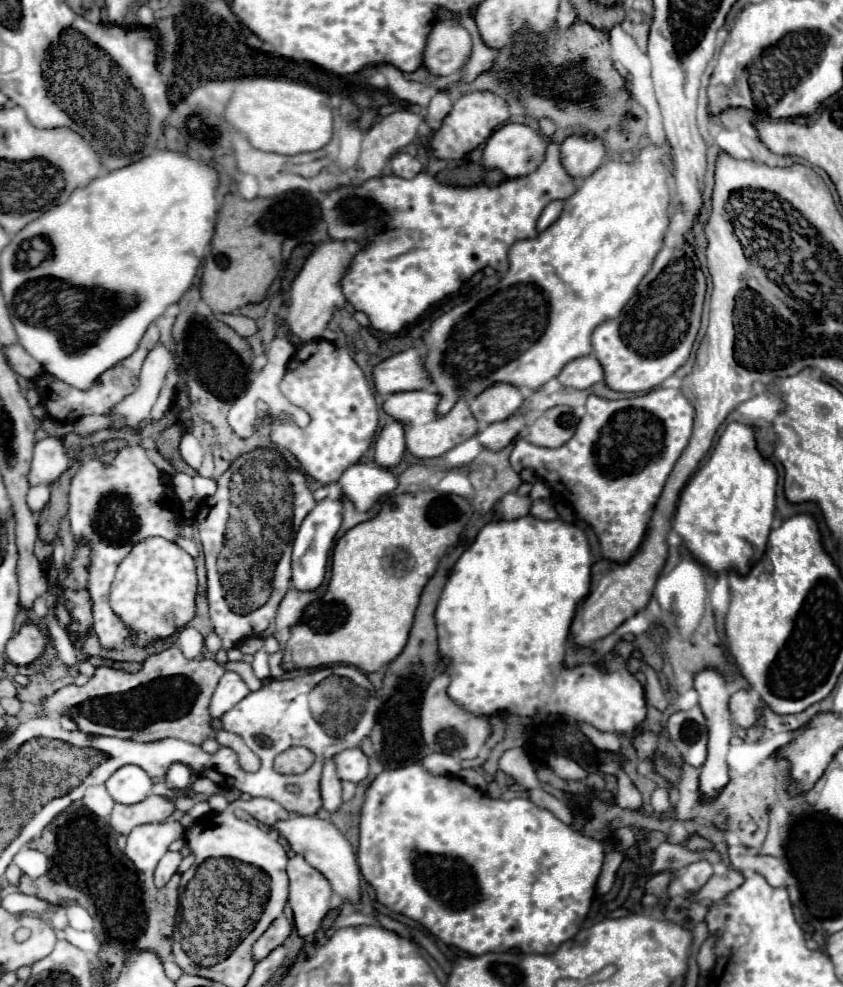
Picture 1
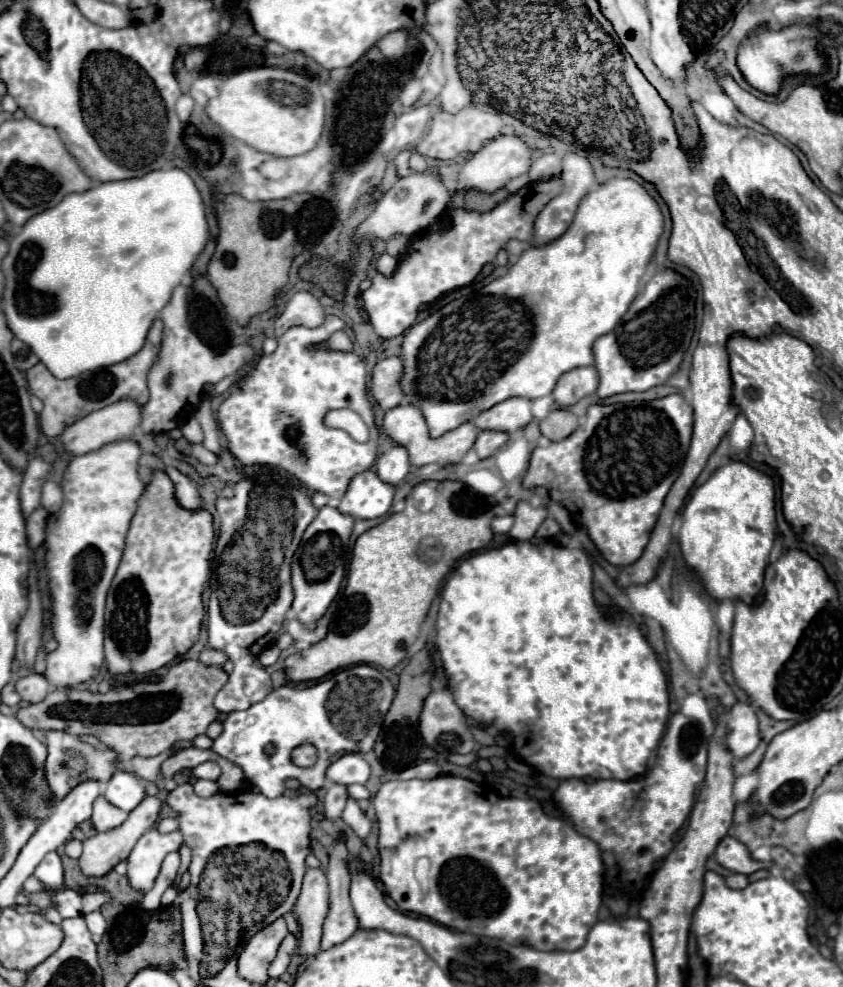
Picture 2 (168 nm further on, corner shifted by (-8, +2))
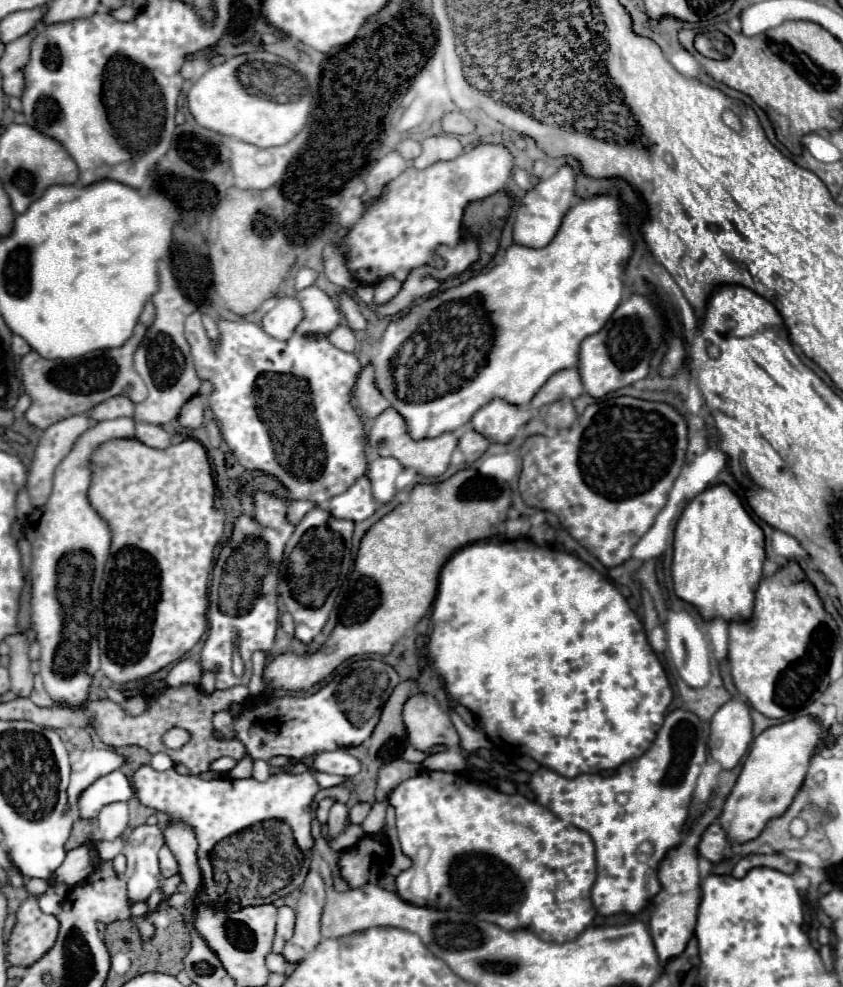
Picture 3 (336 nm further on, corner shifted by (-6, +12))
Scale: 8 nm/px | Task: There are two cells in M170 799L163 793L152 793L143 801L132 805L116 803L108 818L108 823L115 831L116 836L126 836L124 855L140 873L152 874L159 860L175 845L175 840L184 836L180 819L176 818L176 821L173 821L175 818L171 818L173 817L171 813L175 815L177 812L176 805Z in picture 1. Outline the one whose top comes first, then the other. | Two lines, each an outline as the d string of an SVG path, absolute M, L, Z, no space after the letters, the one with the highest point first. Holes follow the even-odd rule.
M152 793L143 801L132 805L116 803L108 823L118 837L129 835L139 825L166 822L173 817L171 813L177 813L176 805L170 799L163 793Z
M174 819L139 825L126 835L124 855L138 872L152 874L159 860L175 845L175 840L184 836L180 819L173 821Z

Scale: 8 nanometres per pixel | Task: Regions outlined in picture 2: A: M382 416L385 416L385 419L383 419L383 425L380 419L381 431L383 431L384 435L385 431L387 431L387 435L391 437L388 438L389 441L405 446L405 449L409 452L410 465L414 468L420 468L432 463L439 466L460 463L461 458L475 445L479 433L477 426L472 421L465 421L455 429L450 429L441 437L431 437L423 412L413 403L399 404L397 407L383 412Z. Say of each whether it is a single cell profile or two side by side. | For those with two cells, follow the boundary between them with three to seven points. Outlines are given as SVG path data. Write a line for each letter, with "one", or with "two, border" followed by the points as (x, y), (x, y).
A: one

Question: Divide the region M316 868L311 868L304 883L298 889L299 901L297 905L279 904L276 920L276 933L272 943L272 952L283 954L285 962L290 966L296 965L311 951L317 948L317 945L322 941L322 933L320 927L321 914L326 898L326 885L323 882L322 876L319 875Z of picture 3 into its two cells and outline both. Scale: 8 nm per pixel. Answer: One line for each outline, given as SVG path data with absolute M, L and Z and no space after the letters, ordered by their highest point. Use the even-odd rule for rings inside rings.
M311 868L298 889L299 901L294 903L296 923L293 936L285 943L283 957L290 966L296 965L322 941L321 914L326 898L326 885L316 868Z
M279 904L272 952L282 954L285 943L293 936L295 923L296 912L293 905L290 904L290 907L283 905L282 907L282 904Z

